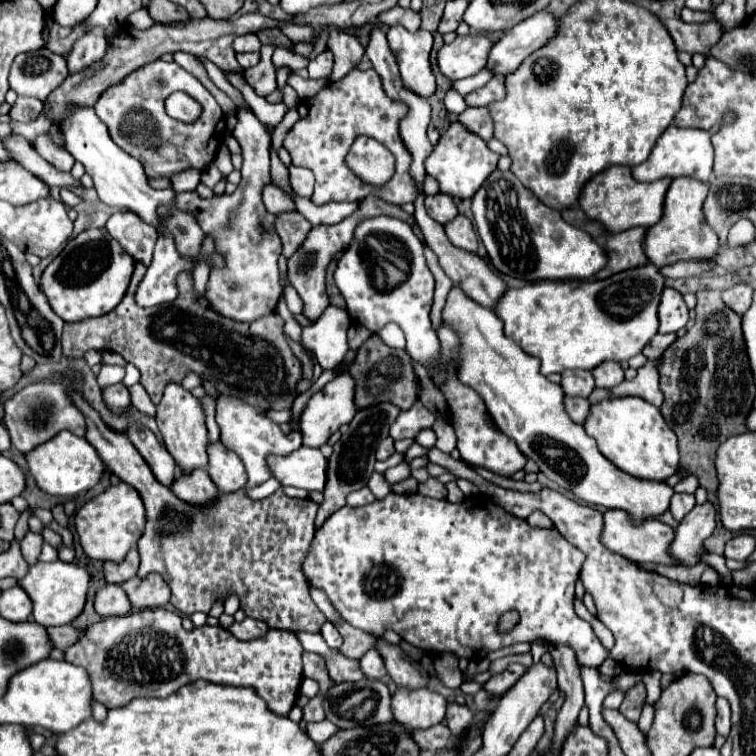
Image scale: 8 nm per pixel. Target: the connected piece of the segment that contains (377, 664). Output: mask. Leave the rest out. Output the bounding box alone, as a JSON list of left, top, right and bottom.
[359,649,387,679]

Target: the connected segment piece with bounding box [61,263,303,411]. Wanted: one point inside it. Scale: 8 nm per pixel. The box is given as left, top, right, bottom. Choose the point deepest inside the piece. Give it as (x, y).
(252, 361)

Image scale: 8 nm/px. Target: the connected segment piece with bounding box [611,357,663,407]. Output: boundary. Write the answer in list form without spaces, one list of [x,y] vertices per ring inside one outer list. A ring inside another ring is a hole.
[[[663,357],[647,359],[643,367],[637,369],[637,377],[631,381],[623,381],[621,385],[611,389],[613,397],[641,397],[649,401],[655,407],[661,407],[663,393],[659,389],[659,365],[663,363]]]

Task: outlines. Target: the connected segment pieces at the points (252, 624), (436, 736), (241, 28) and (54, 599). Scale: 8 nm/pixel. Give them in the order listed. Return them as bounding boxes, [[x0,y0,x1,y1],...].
[[229,617,267,641],[415,723,451,751],[47,13,277,121],[19,561,91,627]]

